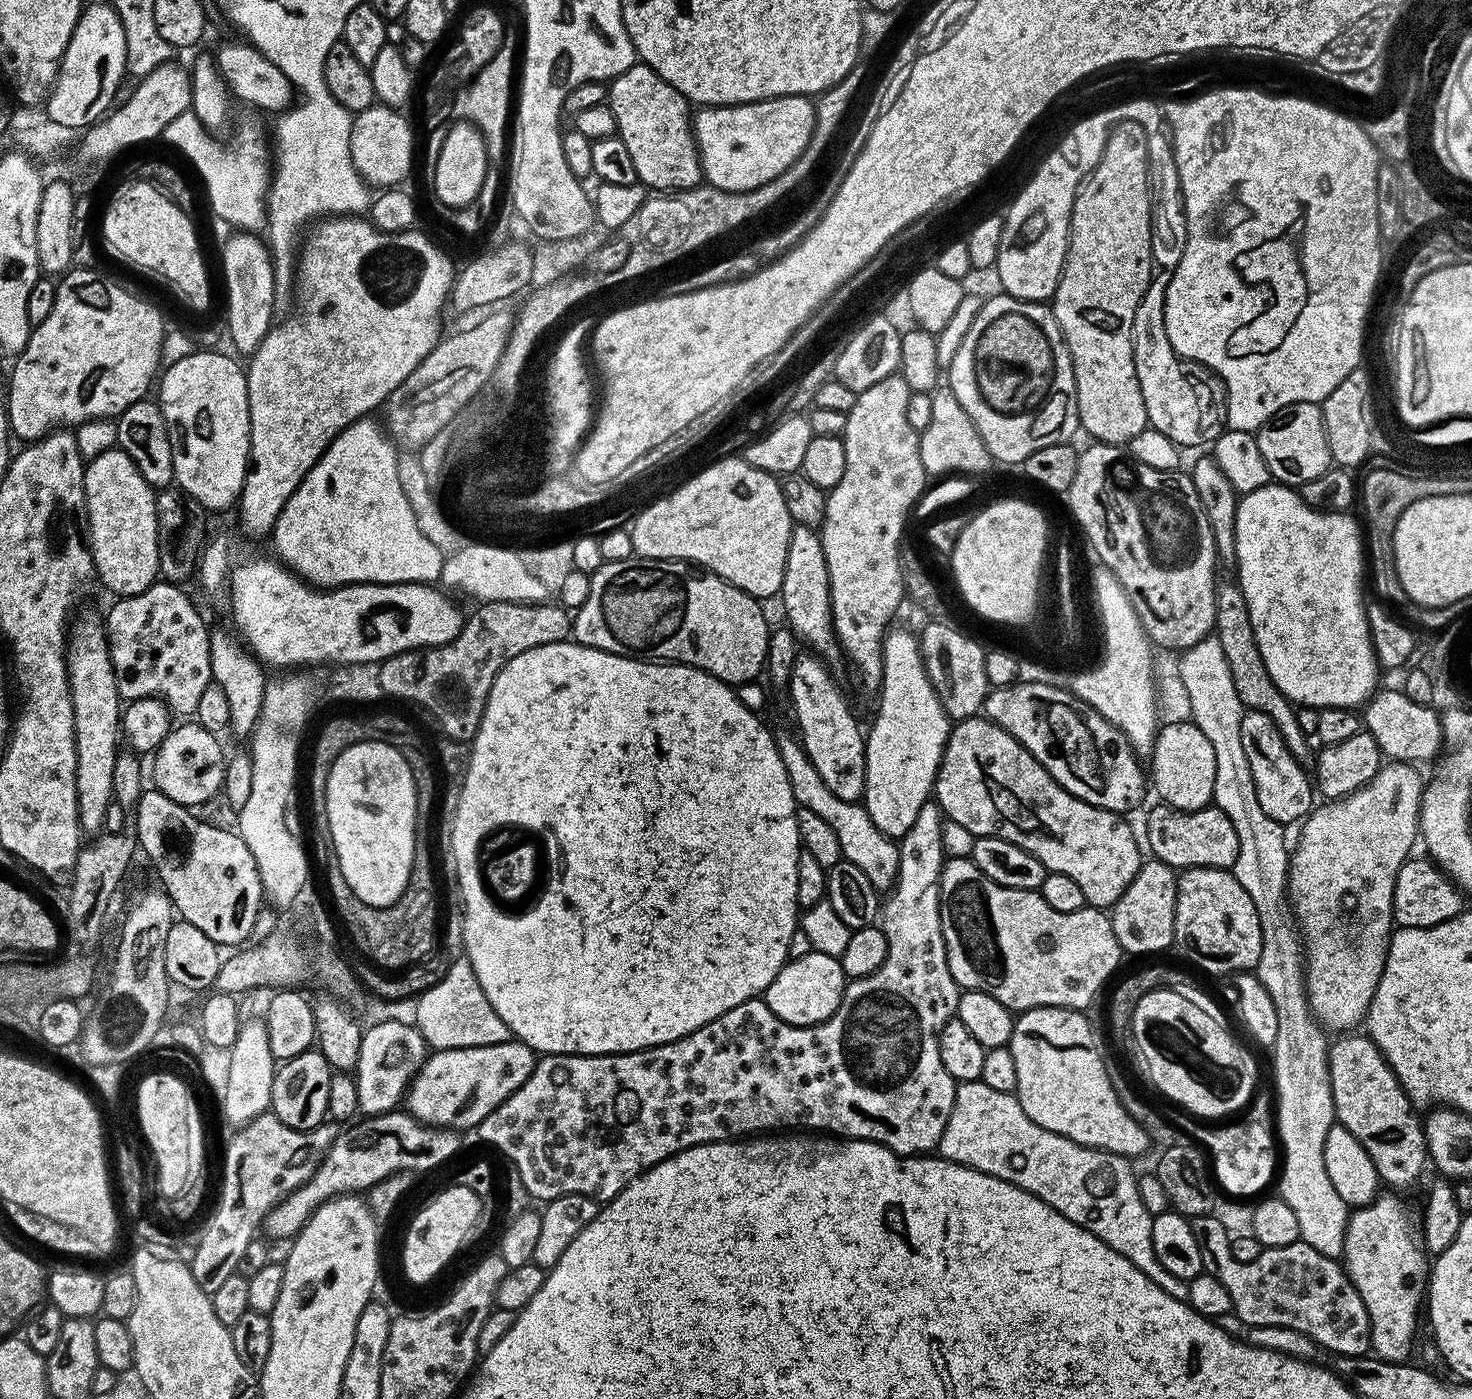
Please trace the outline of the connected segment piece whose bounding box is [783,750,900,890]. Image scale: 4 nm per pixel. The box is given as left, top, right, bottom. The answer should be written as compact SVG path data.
M803 751L783 753L784 769L788 772L790 790L794 794L797 805L806 810L814 810L818 818L824 819L829 824L830 830L838 834L838 846L841 857L849 860L851 864L856 864L866 878L877 890L888 890L896 883L898 866L900 865L900 845L893 837L882 834L878 826L874 826L874 818L870 818L868 809L863 803L854 800L843 800L822 782L822 774L814 770L814 766Z

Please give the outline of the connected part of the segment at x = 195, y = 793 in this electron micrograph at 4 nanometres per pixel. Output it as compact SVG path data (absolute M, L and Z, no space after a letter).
M195 722L181 724L184 724L181 728L180 725L173 727L154 753L156 761L152 764L152 772L156 775L155 787L176 804L204 804L215 792L223 789L226 756L224 760L224 752L216 741L219 740L217 733L207 732Z

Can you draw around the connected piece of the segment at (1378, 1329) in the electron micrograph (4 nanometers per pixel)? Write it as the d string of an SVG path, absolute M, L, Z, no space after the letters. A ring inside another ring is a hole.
M1377 1195L1369 1204L1359 1205L1349 1215L1344 1234L1342 1267L1366 1306L1372 1339L1371 1351L1381 1360L1404 1362L1411 1357L1408 1355L1412 1352L1416 1323L1422 1320L1422 1305L1426 1300L1426 1283L1430 1275L1430 1260L1427 1258L1421 1233L1412 1232L1412 1220L1398 1197Z

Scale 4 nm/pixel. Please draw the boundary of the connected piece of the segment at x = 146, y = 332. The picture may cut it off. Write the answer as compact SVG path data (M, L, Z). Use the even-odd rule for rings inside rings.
M73 267L63 273L62 279L56 284L54 294L54 306L50 310L50 315L46 317L46 322L35 325L32 330L32 337L26 346L26 350L15 357L16 365L12 368L12 377L8 380L8 427L11 435L16 436L20 442L31 442L40 440L54 432L63 429L65 426L88 425L92 420L107 420L119 417L120 413L126 411L134 402L145 399L149 395L148 387L153 387L158 373L162 368L161 352L163 350L163 340L166 333L166 325L160 317L160 312L152 304L147 304L144 300L139 300L132 292L127 292L120 284L115 284L112 280L103 280L96 272L91 272L88 268Z

